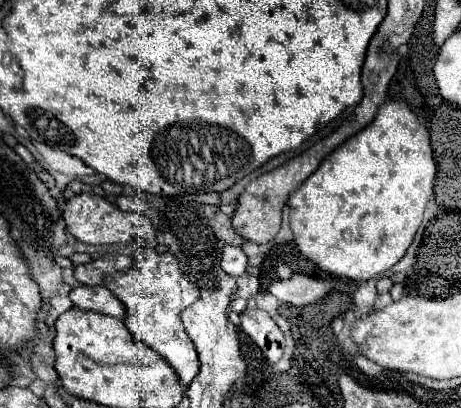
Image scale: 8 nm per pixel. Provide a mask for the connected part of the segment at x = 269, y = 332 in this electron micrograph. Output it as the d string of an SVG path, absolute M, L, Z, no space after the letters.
M244 309L240 313L242 329L264 351L270 363L276 363L284 353L284 335L274 319L264 309Z

